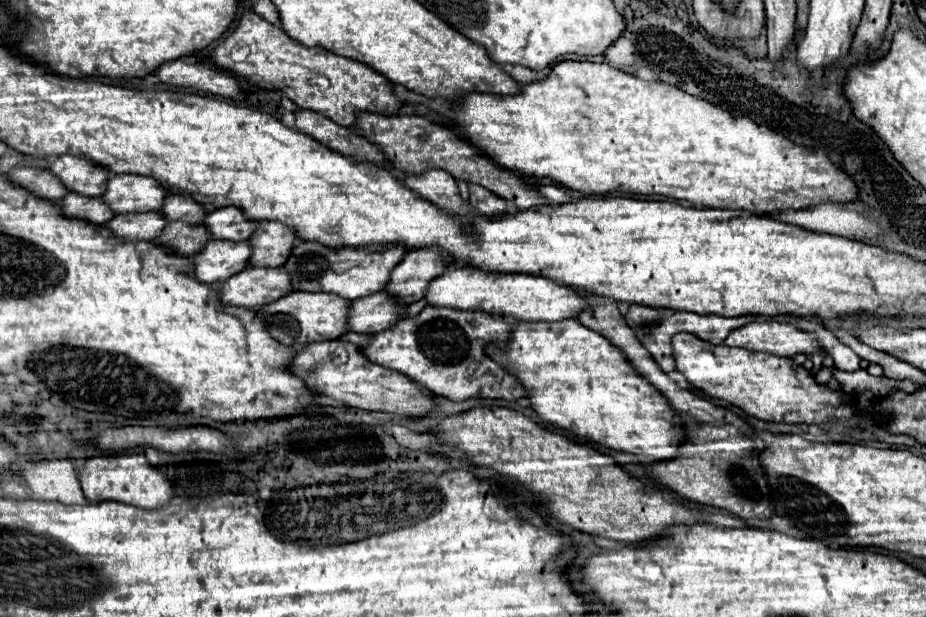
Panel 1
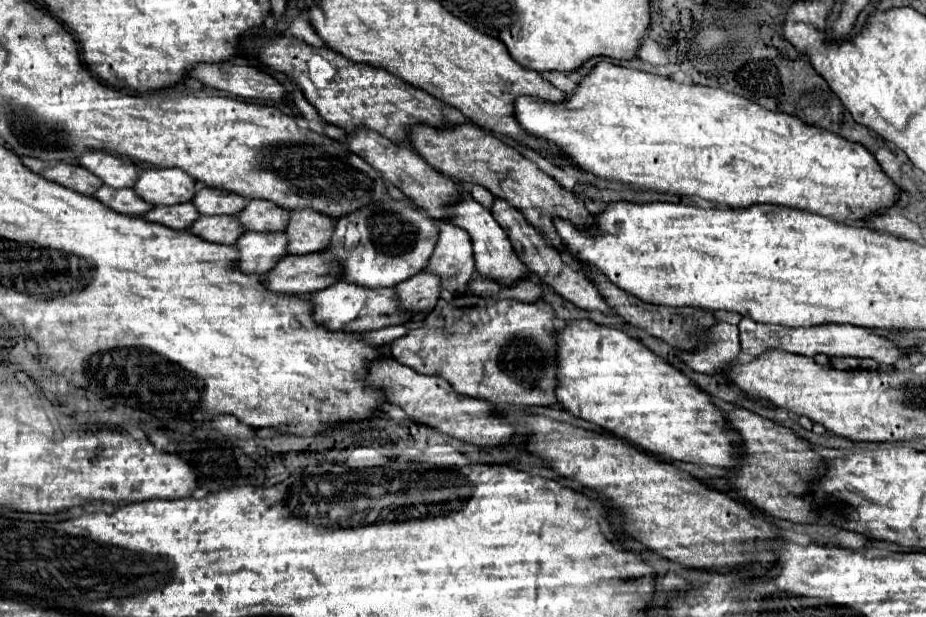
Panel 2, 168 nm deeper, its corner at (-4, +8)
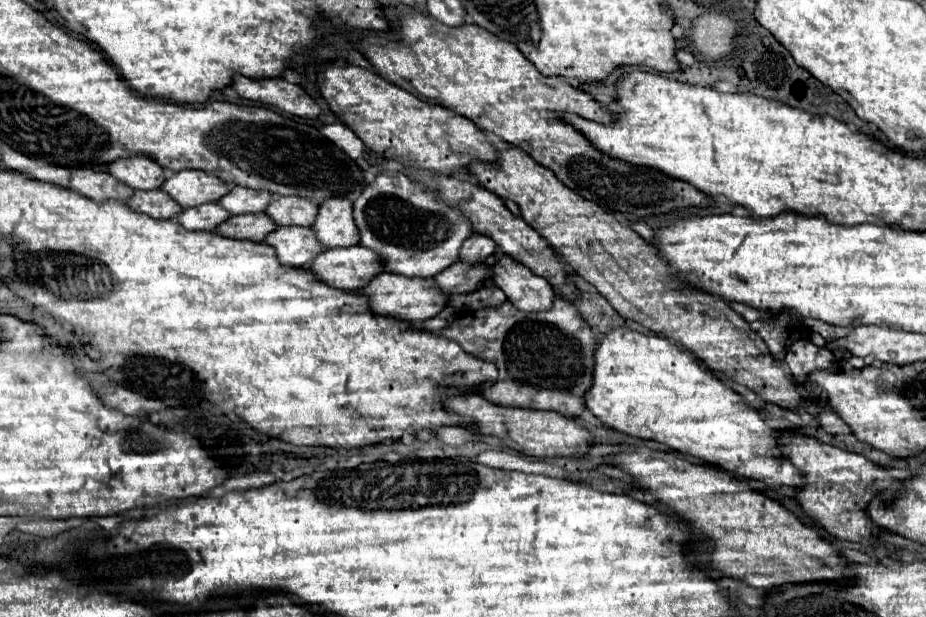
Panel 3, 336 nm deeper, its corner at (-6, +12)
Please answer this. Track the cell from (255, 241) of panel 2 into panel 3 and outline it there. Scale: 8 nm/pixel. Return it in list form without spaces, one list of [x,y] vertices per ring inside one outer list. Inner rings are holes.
[[[278,226],[268,234],[266,244],[276,250],[282,264],[292,266],[308,266],[322,250],[326,250],[326,246],[322,246],[314,236],[314,230],[302,226]]]

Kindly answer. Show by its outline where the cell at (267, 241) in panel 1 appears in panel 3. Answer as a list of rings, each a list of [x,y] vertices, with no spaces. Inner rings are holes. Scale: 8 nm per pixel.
[[[332,198],[320,206],[314,232],[326,248],[348,248],[360,242],[360,232],[352,216],[348,198]]]

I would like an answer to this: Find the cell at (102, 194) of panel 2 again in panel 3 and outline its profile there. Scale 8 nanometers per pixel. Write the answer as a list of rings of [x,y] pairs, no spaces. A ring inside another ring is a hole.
[[[136,190],[134,196],[128,200],[128,206],[136,212],[148,214],[154,220],[170,220],[182,212],[182,206],[172,200],[164,190]]]

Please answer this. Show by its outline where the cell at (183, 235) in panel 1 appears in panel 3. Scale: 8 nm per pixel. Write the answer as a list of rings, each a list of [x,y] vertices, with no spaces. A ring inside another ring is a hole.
[[[262,212],[262,214],[242,214],[232,216],[228,222],[218,226],[218,234],[224,234],[228,238],[238,240],[252,240],[252,242],[264,242],[264,238],[274,232],[278,226]]]

